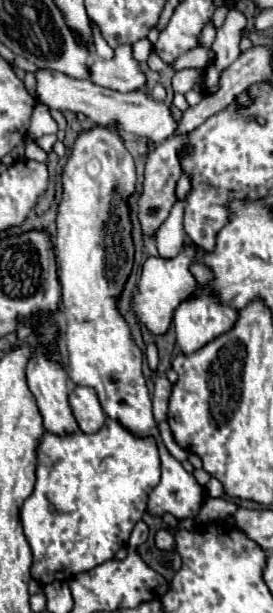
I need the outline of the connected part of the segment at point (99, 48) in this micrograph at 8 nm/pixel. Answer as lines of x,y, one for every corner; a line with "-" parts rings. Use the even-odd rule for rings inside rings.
90,23
90,27
92,27
92,37
94,37
94,53
98,55
98,57
102,57
102,59
108,59
108,57
112,57
112,47
104,41
104,37
100,35
100,29
98,29
98,25
96,23

